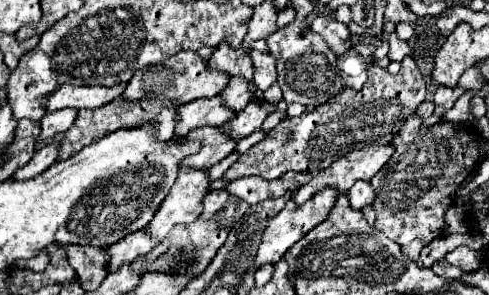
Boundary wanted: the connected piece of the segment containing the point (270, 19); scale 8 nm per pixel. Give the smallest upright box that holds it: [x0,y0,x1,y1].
[241,1,279,53]

